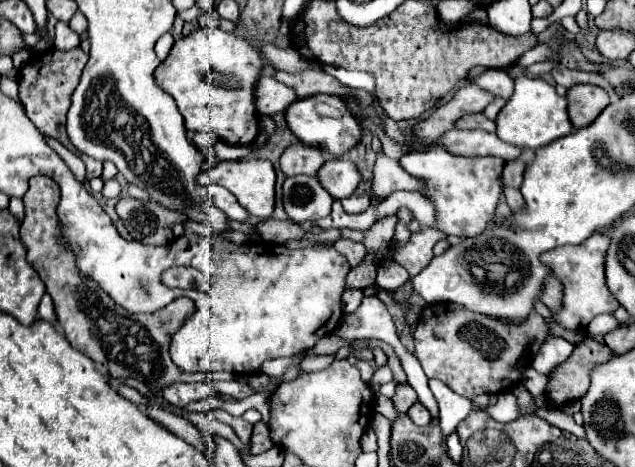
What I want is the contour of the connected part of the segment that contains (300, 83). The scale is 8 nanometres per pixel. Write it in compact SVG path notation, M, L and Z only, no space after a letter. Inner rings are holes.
M306 70L306 72L300 72L300 74L276 72L274 78L278 82L284 82L288 88L292 88L300 98L306 98L306 96L312 96L312 94L334 94L334 96L354 94L360 100L360 106L368 106L374 100L368 92L346 88L336 78L332 78L330 74L324 74L322 70Z

